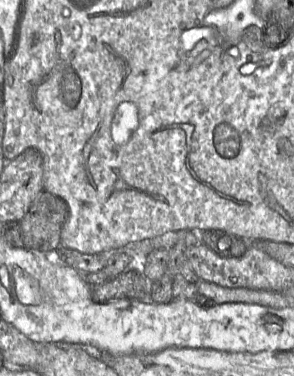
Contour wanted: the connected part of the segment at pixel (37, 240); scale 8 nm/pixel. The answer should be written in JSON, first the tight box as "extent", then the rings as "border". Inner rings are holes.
{"extent":[19,190,67,253],"border":[[[42,190],[19,224],[24,247],[51,253],[60,249],[67,205],[58,196]]]}

